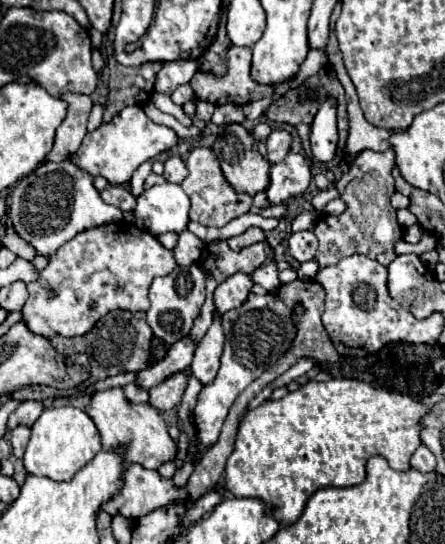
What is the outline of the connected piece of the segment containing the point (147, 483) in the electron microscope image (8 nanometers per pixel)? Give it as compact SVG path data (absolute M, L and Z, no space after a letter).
M128 465L124 469L124 485L112 501L104 501L102 509L110 515L122 513L128 519L138 519L156 507L168 503L186 503L186 489L176 489L170 479L158 475L158 471L144 469L142 465Z

